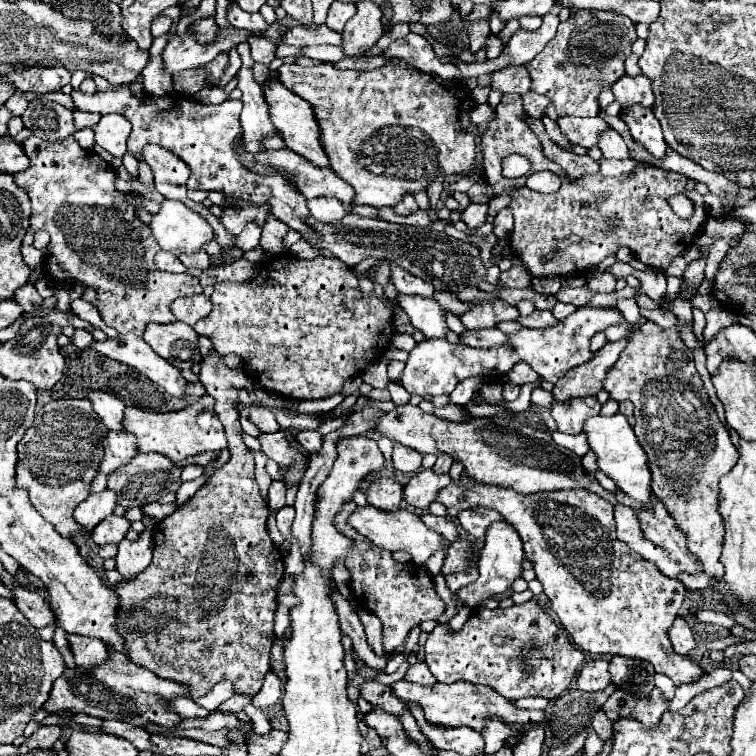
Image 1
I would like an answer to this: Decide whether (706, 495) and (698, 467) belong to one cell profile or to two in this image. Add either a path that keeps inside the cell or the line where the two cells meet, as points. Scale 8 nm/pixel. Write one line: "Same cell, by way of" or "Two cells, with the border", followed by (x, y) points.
Same cell, by way of (703, 481)

